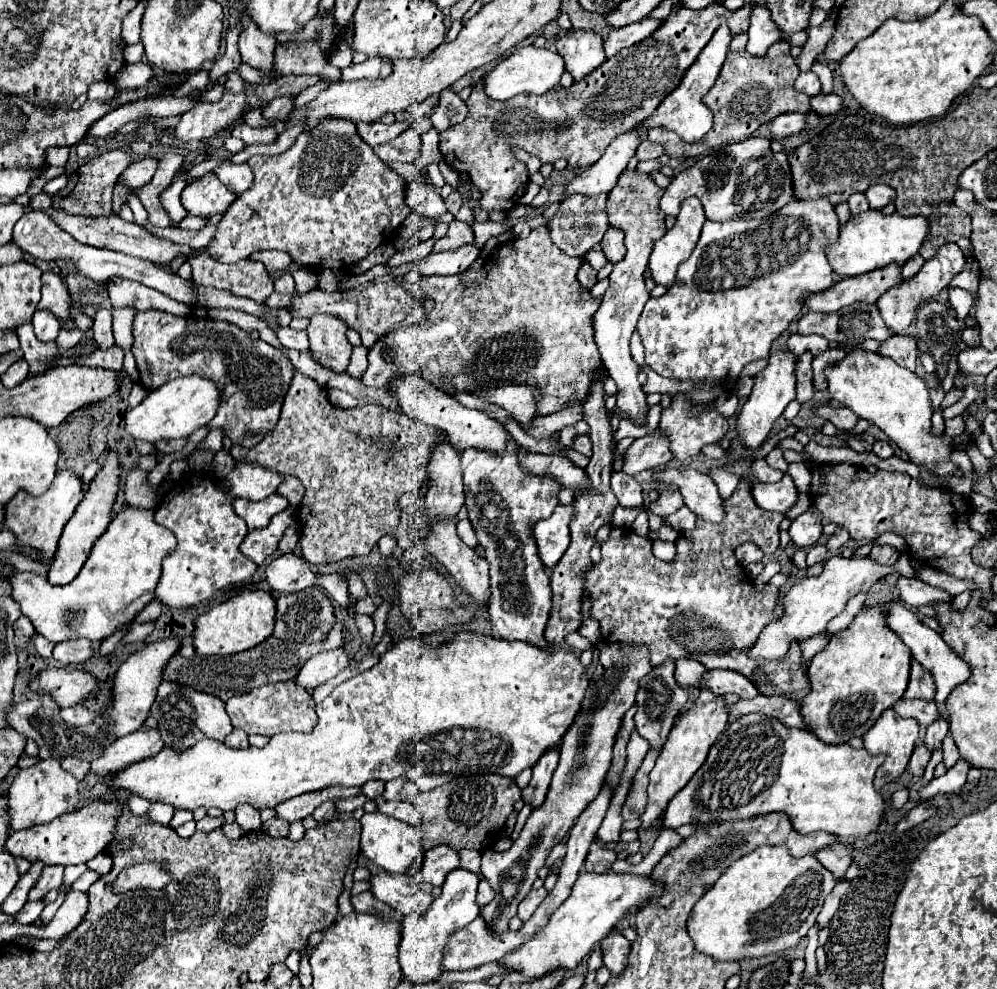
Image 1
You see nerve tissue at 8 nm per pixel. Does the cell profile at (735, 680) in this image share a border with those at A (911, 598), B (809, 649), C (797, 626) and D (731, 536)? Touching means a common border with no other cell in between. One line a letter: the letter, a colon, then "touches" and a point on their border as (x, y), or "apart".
A: apart
B: apart
C: apart
D: touches (738, 673)

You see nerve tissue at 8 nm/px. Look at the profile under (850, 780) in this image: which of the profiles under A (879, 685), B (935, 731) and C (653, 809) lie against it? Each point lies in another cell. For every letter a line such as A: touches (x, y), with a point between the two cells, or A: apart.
A: touches (822, 740)
B: apart
C: touches (696, 770)

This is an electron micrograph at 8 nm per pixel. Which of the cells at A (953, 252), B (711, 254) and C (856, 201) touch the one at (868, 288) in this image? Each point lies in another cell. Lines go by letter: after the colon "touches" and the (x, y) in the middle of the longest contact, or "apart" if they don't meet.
A: touches (888, 289)
B: touches (818, 291)
C: apart

